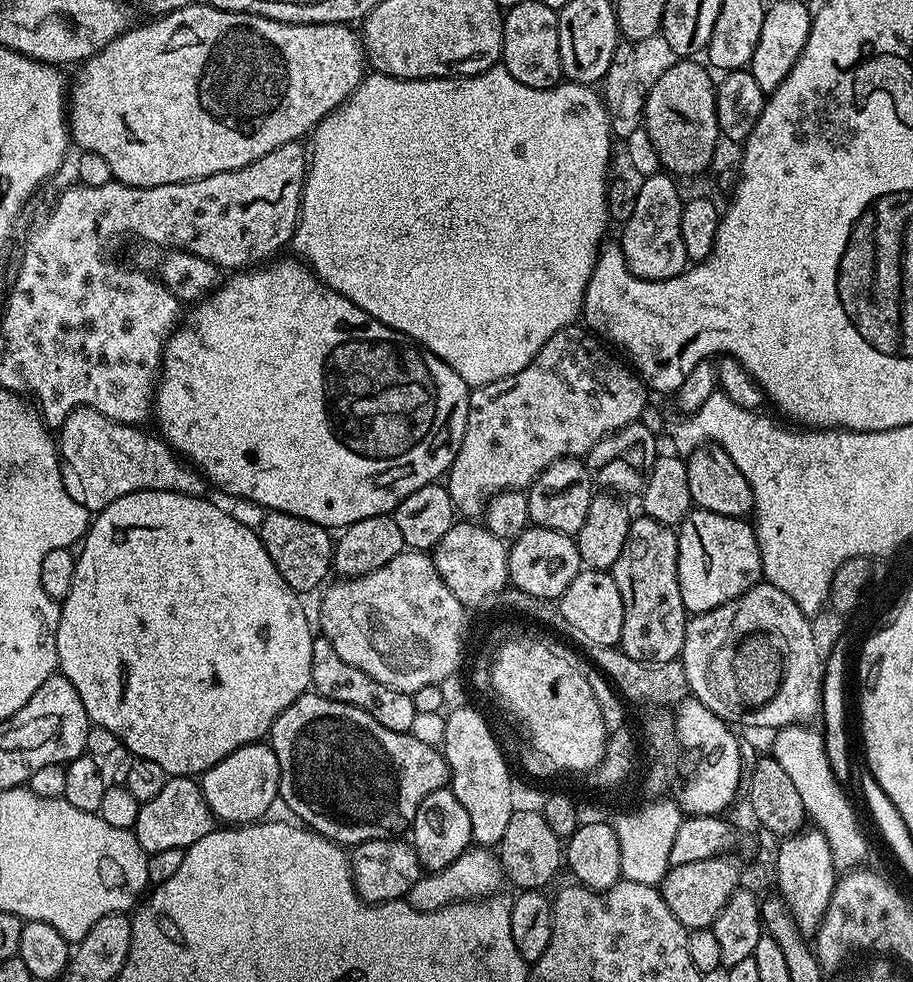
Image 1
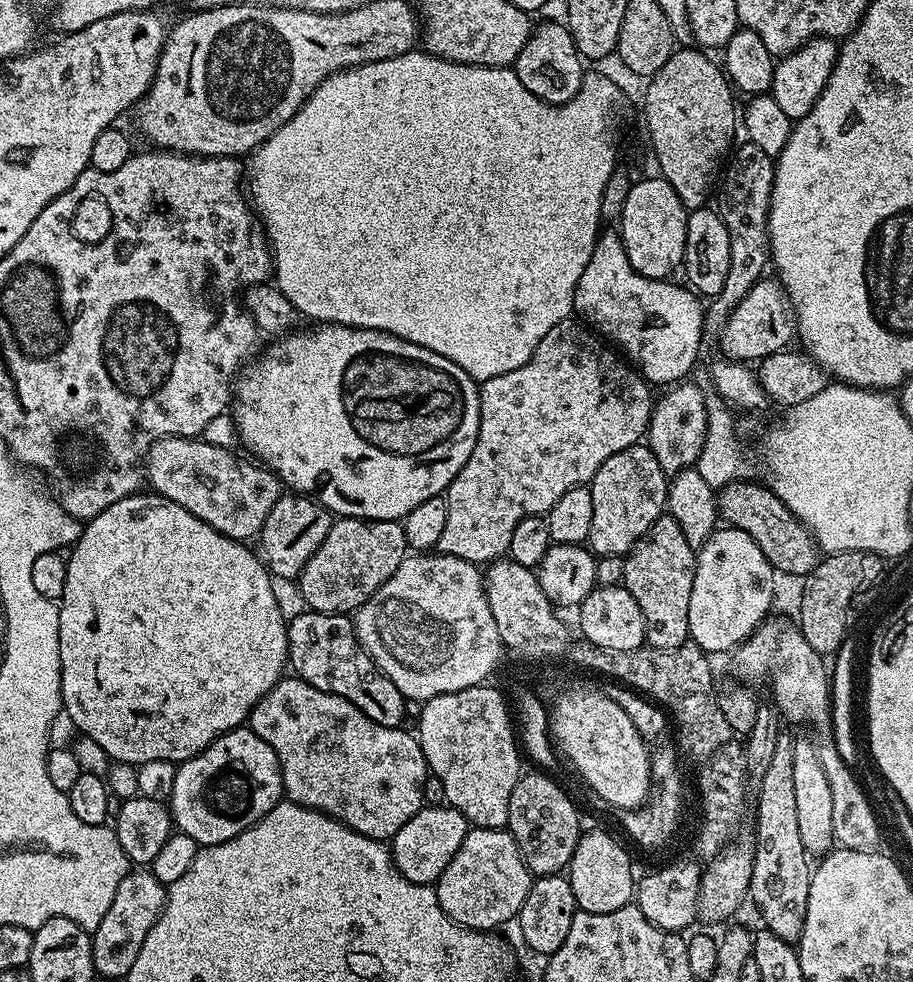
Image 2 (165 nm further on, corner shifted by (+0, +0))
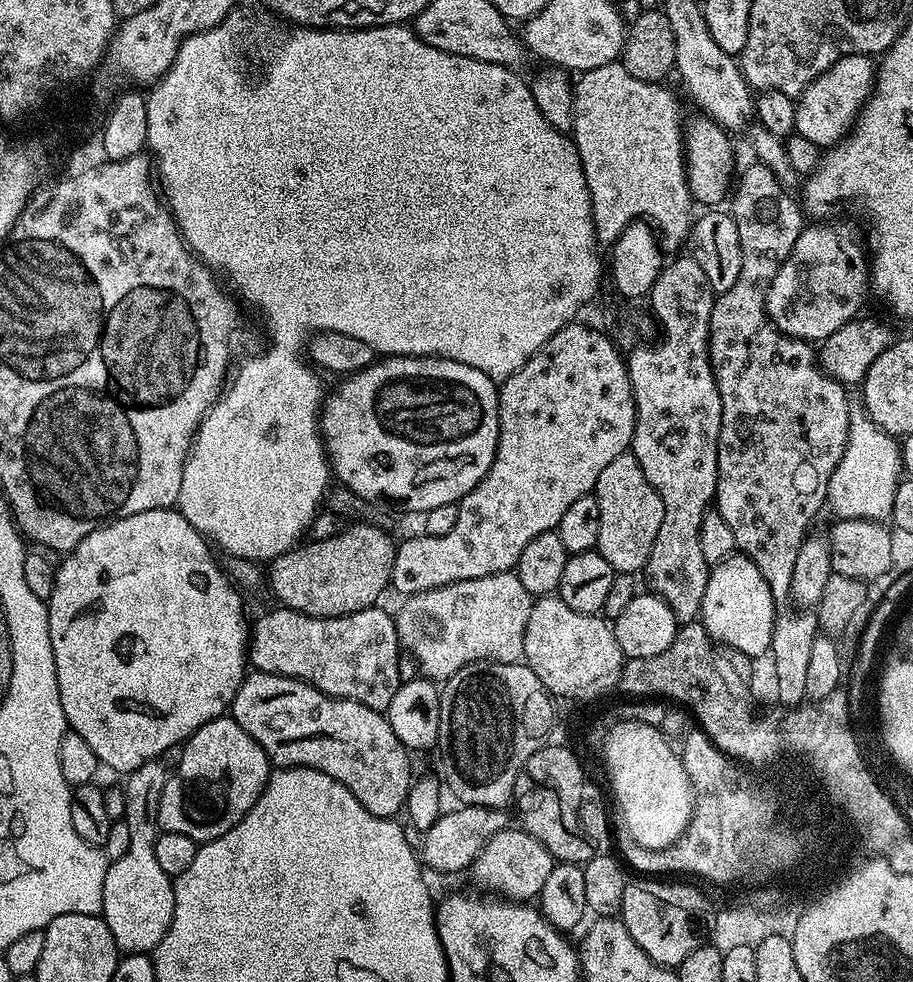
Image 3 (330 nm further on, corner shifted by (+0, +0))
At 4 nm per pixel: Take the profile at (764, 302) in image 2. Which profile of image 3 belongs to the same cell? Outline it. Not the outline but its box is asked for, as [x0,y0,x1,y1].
[766,222,870,341]

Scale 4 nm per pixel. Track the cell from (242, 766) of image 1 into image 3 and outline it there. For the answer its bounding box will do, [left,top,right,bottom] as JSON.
[157,714,270,842]

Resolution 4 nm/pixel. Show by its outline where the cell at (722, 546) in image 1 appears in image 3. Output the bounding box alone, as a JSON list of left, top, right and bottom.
[698,554,776,658]

